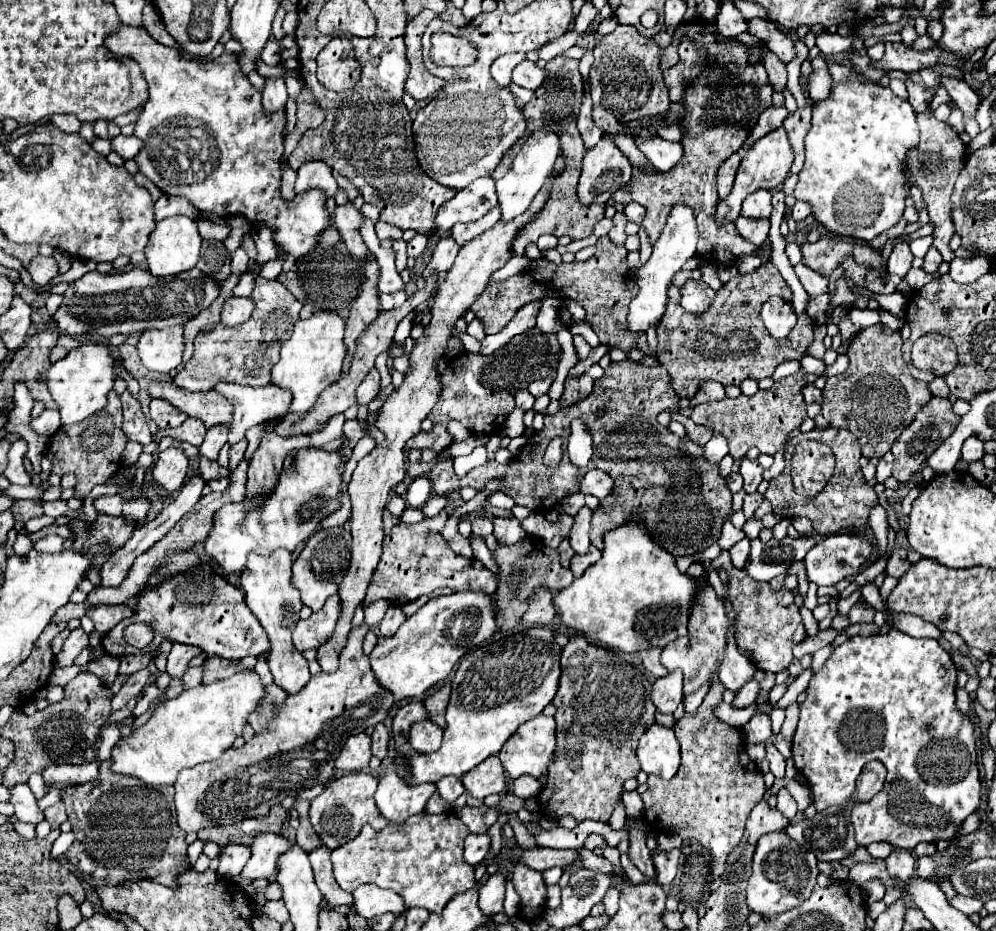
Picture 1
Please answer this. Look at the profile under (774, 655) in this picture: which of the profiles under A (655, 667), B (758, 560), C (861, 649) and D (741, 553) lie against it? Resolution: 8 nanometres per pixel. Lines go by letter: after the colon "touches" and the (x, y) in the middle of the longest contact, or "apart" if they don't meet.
A: apart
B: touches (752, 577)
C: apart
D: touches (733, 562)

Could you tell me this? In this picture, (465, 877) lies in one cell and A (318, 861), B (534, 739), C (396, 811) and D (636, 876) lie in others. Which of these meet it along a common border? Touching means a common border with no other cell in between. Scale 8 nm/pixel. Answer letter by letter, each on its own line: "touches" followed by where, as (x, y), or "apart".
A: touches (334, 876)
B: apart
C: touches (405, 821)
D: apart

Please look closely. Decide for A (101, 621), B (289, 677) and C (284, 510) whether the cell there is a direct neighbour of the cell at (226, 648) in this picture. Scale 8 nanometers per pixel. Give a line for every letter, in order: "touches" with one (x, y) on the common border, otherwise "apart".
A: touches (118, 623)
B: touches (254, 617)
C: touches (224, 578)

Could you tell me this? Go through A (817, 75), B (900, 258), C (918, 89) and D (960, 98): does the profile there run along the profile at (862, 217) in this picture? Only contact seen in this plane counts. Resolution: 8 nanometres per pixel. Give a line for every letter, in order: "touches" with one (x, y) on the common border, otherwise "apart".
A: touches (828, 94)
B: apart
C: touches (911, 106)
D: apart

